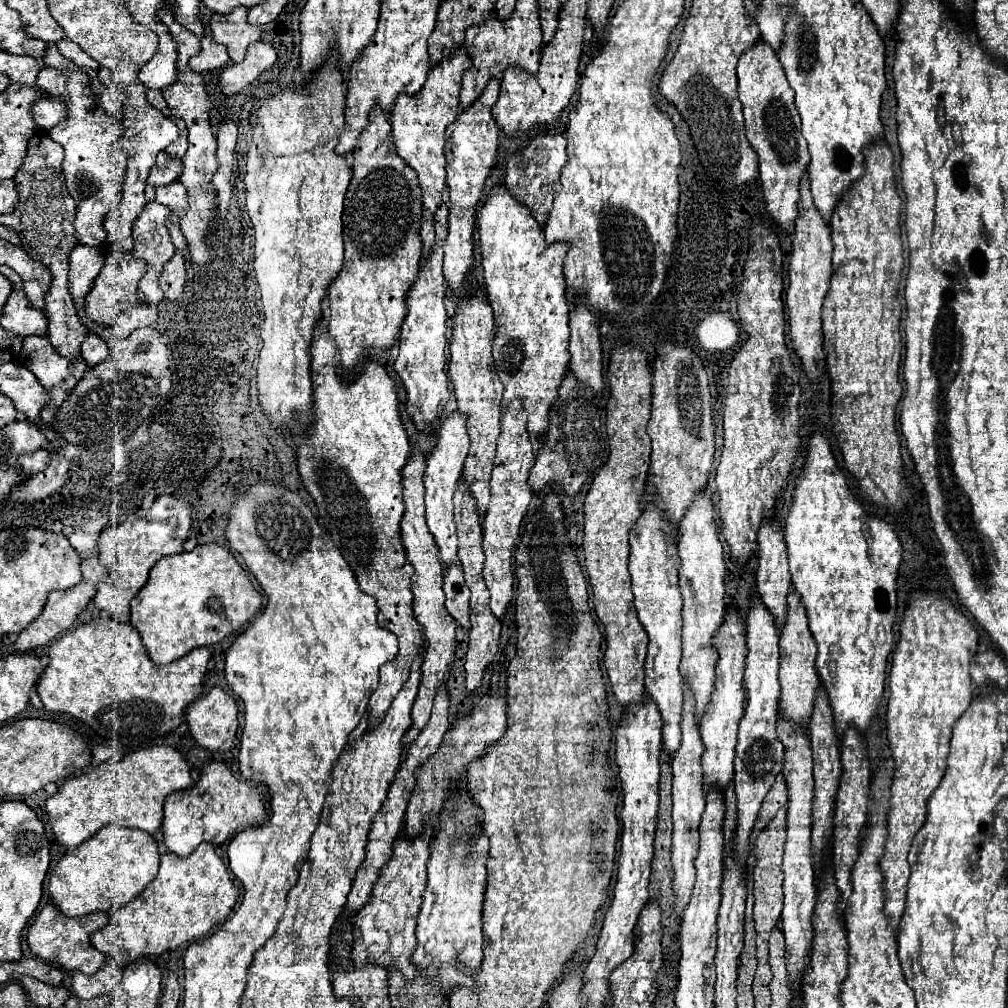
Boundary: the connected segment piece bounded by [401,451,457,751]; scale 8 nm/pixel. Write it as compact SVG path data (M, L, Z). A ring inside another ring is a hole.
M413 451L413 455L409 457L407 465L401 471L403 477L403 503L405 503L405 515L401 519L401 537L403 537L403 547L407 551L407 559L409 563L415 567L415 573L411 577L411 591L413 591L413 607L415 607L415 617L423 627L425 639L427 639L427 649L423 655L423 665L421 665L421 683L419 683L419 693L417 699L413 703L413 711L411 711L411 719L413 719L413 727L403 735L403 751L407 751L411 747L411 743L415 741L415 737L421 733L421 729L427 725L429 717L431 717L431 707L435 701L437 691L447 683L449 671L451 671L451 661L455 659L455 629L457 623L453 621L453 617L447 613L445 609L445 593L443 593L443 567L437 559L437 549L435 549L435 541L425 525L425 517L423 517L423 469L425 469L425 457L419 451Z

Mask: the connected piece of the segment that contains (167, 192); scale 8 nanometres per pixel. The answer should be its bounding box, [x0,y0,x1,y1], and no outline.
[157,181,187,217]

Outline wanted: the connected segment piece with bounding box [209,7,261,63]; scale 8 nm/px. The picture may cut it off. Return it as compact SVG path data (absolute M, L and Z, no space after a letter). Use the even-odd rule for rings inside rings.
M237 7L229 15L213 15L211 19L213 39L229 49L229 57L233 63L241 63L247 47L253 41L261 39L261 29L247 21L247 9Z

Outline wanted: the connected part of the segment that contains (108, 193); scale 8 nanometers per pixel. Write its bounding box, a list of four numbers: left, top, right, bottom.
[37,67,127,247]

